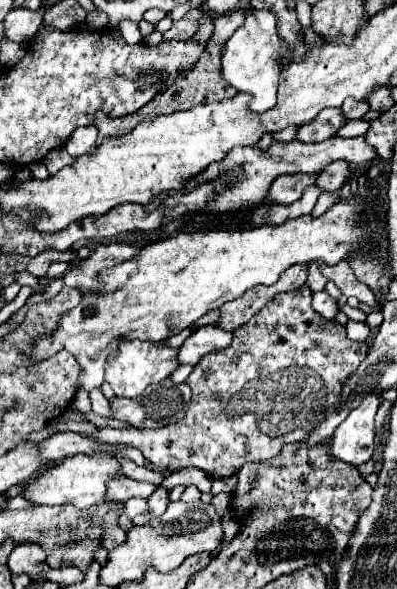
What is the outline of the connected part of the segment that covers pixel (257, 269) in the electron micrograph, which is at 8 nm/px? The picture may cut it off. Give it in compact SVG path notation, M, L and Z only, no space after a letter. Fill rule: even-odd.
M357 197L335 203L317 219L301 215L297 219L287 219L281 225L255 229L181 231L155 243L147 243L129 261L103 269L99 275L103 289L91 291L75 309L61 315L59 327L53 333L45 333L33 341L29 363L45 361L61 349L67 349L81 365L79 389L93 391L101 387L107 355L115 353L121 339L167 339L257 283L273 285L279 275L295 263L323 261L335 265L349 257L359 243L371 235L371 223L367 227L365 217L359 213L365 205L363 197Z

